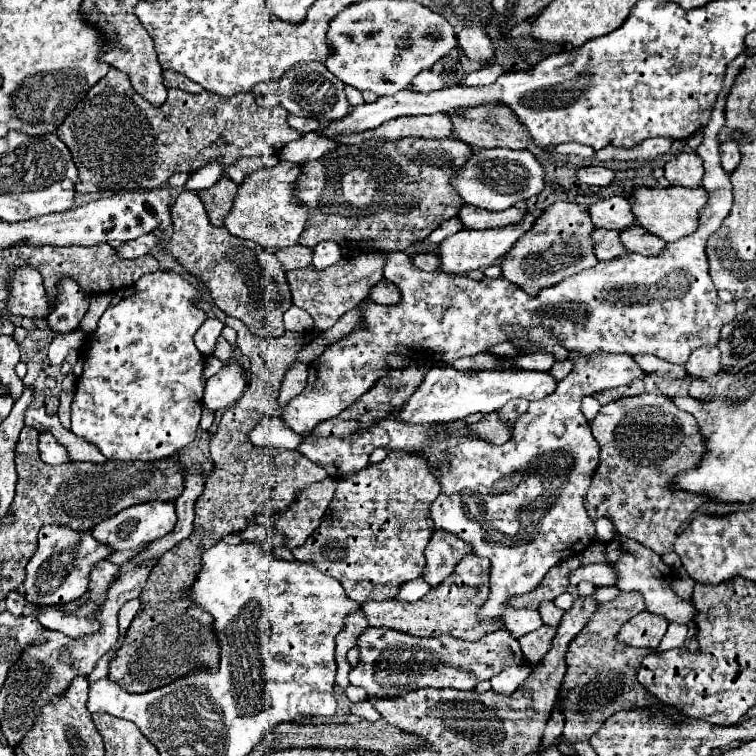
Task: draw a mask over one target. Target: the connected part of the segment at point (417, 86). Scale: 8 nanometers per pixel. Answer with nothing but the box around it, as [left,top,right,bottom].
[411,55,465,93]

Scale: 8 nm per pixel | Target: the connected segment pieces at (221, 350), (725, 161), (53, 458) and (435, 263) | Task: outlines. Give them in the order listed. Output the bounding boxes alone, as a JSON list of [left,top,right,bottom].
[[211,337,233,363],[719,141,741,173],[39,433,69,463],[415,253,439,271]]

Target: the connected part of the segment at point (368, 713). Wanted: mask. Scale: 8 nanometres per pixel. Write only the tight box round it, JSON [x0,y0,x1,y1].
[349,701,381,721]

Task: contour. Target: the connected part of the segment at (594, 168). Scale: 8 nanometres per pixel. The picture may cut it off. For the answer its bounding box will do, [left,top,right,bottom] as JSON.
[577,165,613,187]

